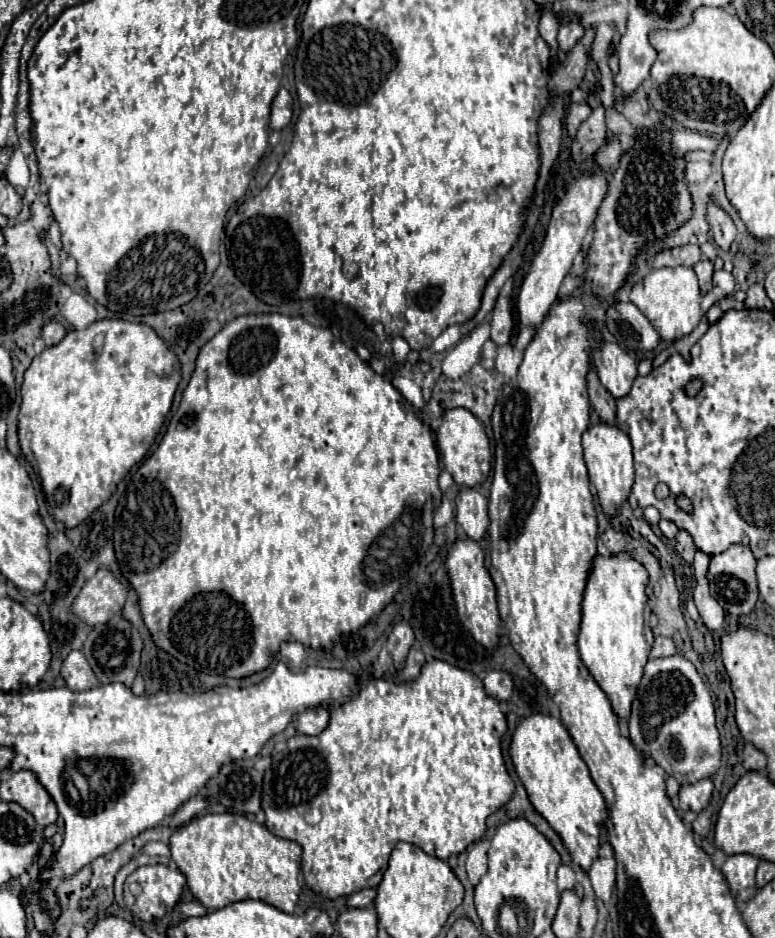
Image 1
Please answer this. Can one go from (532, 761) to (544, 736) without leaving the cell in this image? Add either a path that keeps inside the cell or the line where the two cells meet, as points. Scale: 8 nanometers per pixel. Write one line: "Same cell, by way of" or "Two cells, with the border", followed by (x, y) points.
Same cell, by way of (539, 748)

